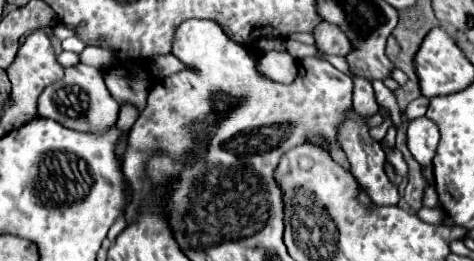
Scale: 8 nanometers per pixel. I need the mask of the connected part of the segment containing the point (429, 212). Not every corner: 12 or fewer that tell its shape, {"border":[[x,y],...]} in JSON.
{"border":[[420,208],[418,216],[424,222],[440,224],[440,208]]}

